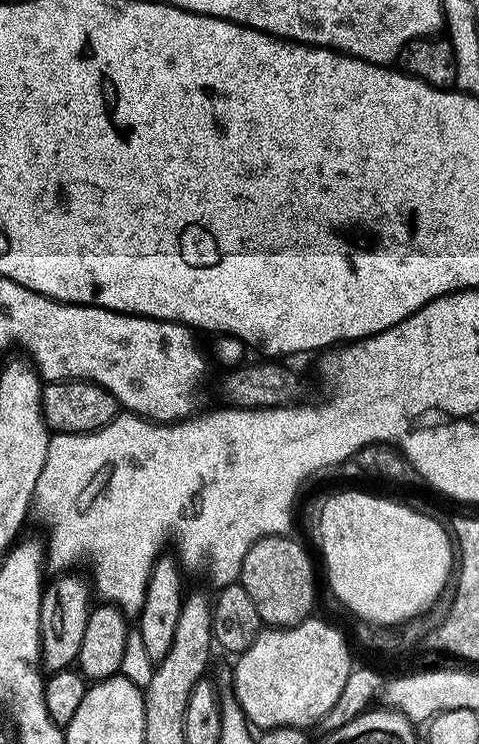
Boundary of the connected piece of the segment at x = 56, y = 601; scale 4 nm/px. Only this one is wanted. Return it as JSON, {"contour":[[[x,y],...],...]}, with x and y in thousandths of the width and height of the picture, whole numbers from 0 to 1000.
{"contour":[[[134,774],[98,786],[84,821],[84,870],[90,897],[102,905],[144,902],[165,888],[171,862],[180,859],[180,841],[194,821],[192,796],[171,776]]]}

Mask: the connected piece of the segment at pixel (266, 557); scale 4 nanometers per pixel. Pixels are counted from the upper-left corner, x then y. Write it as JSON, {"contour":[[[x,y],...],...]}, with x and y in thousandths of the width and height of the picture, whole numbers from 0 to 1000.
{"contour":[[[566,720],[562,726],[539,728],[522,745],[514,745],[514,755],[505,761],[505,772],[499,784],[507,785],[514,798],[530,815],[539,815],[539,825],[551,833],[553,840],[568,847],[618,844],[641,833],[653,832],[660,817],[660,769],[651,765],[651,753],[643,742],[601,720]]]}

